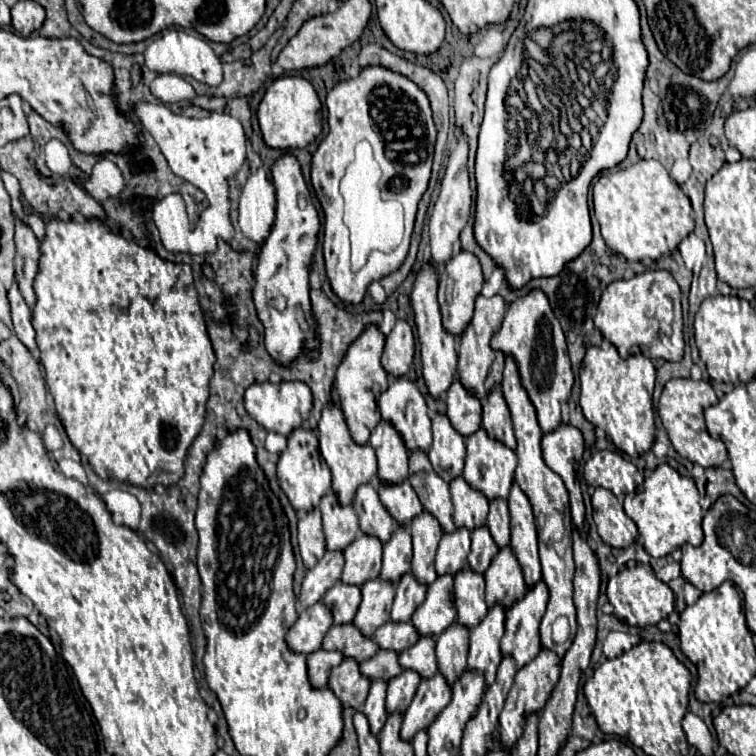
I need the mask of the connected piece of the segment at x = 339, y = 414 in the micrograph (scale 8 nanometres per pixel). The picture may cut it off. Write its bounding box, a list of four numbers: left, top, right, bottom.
[319,402,377,504]

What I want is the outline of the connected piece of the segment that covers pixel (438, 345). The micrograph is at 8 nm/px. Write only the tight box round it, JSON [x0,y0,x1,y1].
[411,262,457,396]

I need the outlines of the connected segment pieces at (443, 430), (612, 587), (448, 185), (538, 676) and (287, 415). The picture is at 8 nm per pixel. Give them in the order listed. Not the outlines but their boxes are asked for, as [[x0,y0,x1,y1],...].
[[429,414,465,482],[606,566,675,626],[429,134,473,264],[499,648,561,748],[245,380,311,436]]

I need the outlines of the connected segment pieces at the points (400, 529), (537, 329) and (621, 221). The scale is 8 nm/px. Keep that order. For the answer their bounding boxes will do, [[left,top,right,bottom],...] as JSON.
[[381,526,411,584],[491,288,573,432],[593,160,695,262]]

